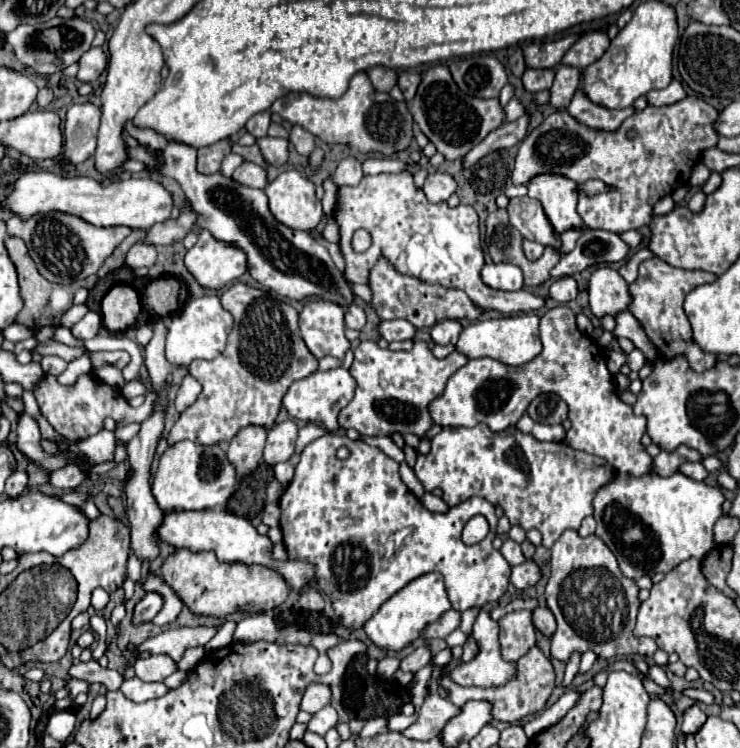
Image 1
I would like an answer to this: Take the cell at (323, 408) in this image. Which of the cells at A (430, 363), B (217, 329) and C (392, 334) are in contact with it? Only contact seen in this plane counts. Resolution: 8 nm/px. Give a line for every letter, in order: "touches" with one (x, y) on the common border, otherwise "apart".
A: touches (350, 400)
B: apart
C: apart

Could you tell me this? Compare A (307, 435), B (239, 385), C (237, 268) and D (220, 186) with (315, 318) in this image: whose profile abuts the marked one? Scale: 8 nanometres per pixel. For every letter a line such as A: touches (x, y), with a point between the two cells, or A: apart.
A: apart
B: touches (303, 339)
C: apart
D: touches (326, 301)

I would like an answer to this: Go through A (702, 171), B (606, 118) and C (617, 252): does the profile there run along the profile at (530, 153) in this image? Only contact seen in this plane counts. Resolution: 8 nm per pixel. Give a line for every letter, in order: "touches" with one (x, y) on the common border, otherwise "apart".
A: touches (691, 170)
B: touches (594, 128)
C: touches (603, 229)

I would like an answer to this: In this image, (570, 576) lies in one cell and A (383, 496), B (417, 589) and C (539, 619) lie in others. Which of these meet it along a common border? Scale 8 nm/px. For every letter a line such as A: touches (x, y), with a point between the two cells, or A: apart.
A: apart
B: apart
C: touches (554, 619)

